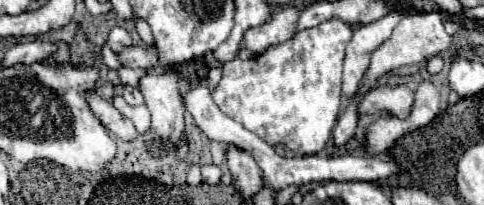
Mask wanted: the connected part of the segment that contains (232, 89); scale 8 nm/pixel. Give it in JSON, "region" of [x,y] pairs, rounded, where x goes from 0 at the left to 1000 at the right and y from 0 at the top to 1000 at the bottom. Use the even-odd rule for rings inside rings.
{"region":[[[690,83],[649,141],[612,161],[603,190],[587,200],[583,220],[566,220],[566,239],[550,239],[550,259],[537,259],[533,278],[517,278],[512,298],[488,278],[459,327],[459,385],[442,434],[442,502],[459,551],[492,590],[512,639],[529,649],[550,698],[583,698],[620,756],[653,756],[669,727],[698,580],[711,249],[723,180],[727,141]]]}

